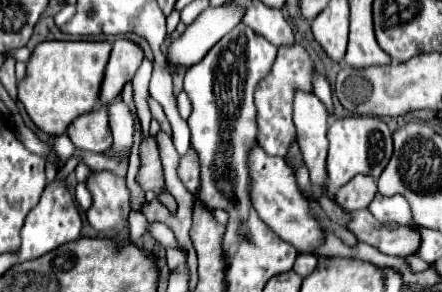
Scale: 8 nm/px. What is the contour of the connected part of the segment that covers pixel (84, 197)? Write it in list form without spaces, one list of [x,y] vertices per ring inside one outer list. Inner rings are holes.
[[[78,183],[75,187],[74,197],[82,211],[87,211],[92,205],[92,196],[84,183]]]

